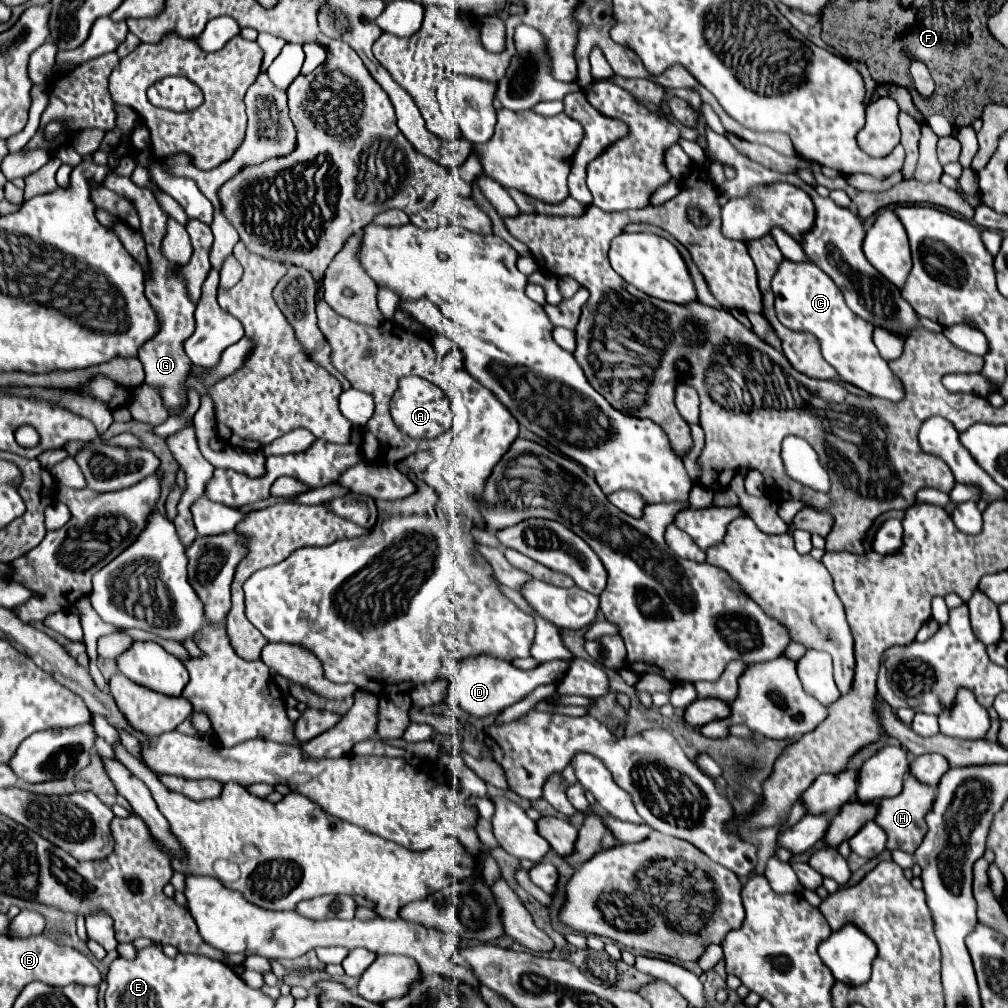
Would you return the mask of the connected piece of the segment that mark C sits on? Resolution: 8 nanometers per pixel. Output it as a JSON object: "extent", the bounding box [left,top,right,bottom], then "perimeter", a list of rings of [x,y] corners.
{"extent":[771,259,905,401],"perimeter":[[[783,259],[771,285],[779,321],[793,331],[813,333],[819,339],[823,357],[835,367],[837,375],[843,381],[881,399],[901,401],[905,397],[903,383],[893,375],[887,361],[873,345],[873,325],[849,311],[839,287],[833,283],[833,279],[829,279],[829,275],[825,275],[825,271],[821,271],[811,261],[793,263],[789,259]]]}

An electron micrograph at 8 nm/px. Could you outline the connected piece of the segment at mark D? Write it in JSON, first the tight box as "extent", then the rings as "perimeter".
{"extent":[451,655,571,719],"perimeter":[[[481,655],[481,659],[465,659],[465,663],[461,663],[459,677],[451,683],[451,693],[459,699],[459,705],[465,713],[481,719],[481,717],[499,713],[505,707],[525,699],[533,689],[537,689],[541,685],[561,683],[561,679],[569,671],[569,667],[571,667],[569,659],[555,659],[555,661],[539,663],[537,667],[525,671],[525,669],[513,667],[511,663]]]}

